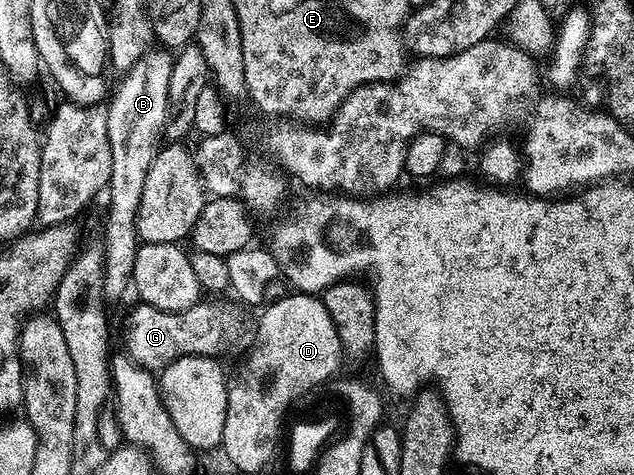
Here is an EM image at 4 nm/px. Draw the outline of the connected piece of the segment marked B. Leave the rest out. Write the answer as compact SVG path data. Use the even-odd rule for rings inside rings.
M149 49L136 62L127 67L128 75L120 82L120 87L113 89L107 103L108 135L110 136L110 180L106 187L108 194L108 219L104 222L104 296L105 299L120 298L124 289L129 289L134 272L134 256L138 245L136 233L136 217L142 200L142 188L146 184L146 176L150 172L150 164L154 164L154 156L158 156L160 147L166 138L168 125L168 89L170 88L170 72L174 61L167 49Z

